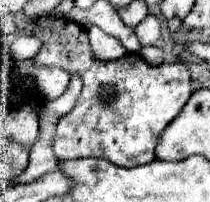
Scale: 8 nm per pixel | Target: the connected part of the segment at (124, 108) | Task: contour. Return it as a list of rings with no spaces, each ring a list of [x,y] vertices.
[[[38,18],[34,20],[32,34],[42,40],[40,52],[34,56],[34,62],[40,66],[60,66],[66,72],[80,72],[84,86],[76,106],[58,122],[54,136],[54,154],[58,160],[76,160],[76,158],[104,158],[114,162],[116,166],[134,168],[140,164],[148,164],[156,158],[154,148],[160,134],[166,126],[180,114],[184,104],[192,96],[192,84],[188,68],[182,62],[168,62],[162,66],[148,66],[140,54],[126,54],[120,60],[96,62],[90,52],[88,36],[84,26],[68,22],[64,18]]]

